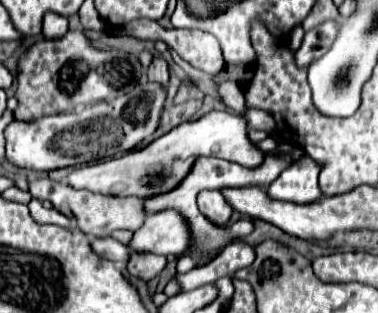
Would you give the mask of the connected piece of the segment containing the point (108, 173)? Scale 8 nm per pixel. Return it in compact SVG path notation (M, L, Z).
M210 110L200 120L180 124L158 140L150 142L142 150L130 150L128 154L112 160L102 160L96 164L80 166L68 174L68 184L74 188L84 188L104 196L136 196L146 200L156 194L166 194L174 190L192 170L196 158L216 156L248 168L256 168L264 162L266 152L262 152L248 136L248 120L242 114L230 114L226 110Z

